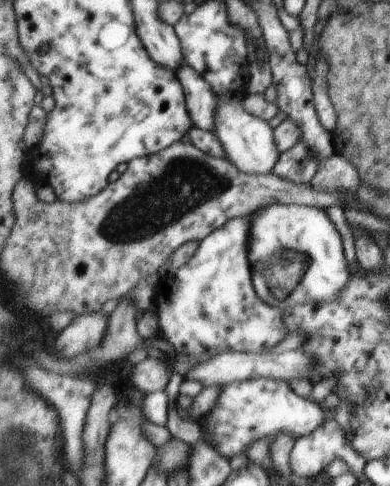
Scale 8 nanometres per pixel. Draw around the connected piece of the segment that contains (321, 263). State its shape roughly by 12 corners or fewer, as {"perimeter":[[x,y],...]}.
{"perimeter":[[316,206],[251,215],[252,285],[283,309],[327,302],[351,275]]}

